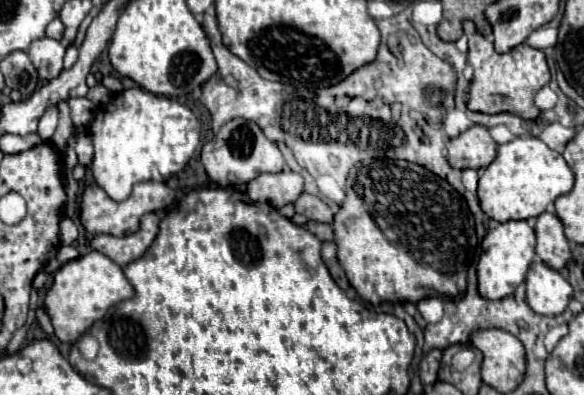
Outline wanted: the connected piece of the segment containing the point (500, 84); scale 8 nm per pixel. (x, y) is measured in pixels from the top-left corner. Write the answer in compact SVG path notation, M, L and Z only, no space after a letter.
M469 20L463 22L463 30L465 30L465 36L469 38L467 62L475 70L471 88L469 88L467 108L473 112L483 112L483 114L511 112L511 114L521 116L523 120L535 120L539 116L539 108L535 106L533 98L535 98L537 90L541 90L551 78L547 62L545 62L545 54L527 44L515 46L507 54L497 54L493 50L493 42L489 42L481 34L477 34L473 22L469 22Z

